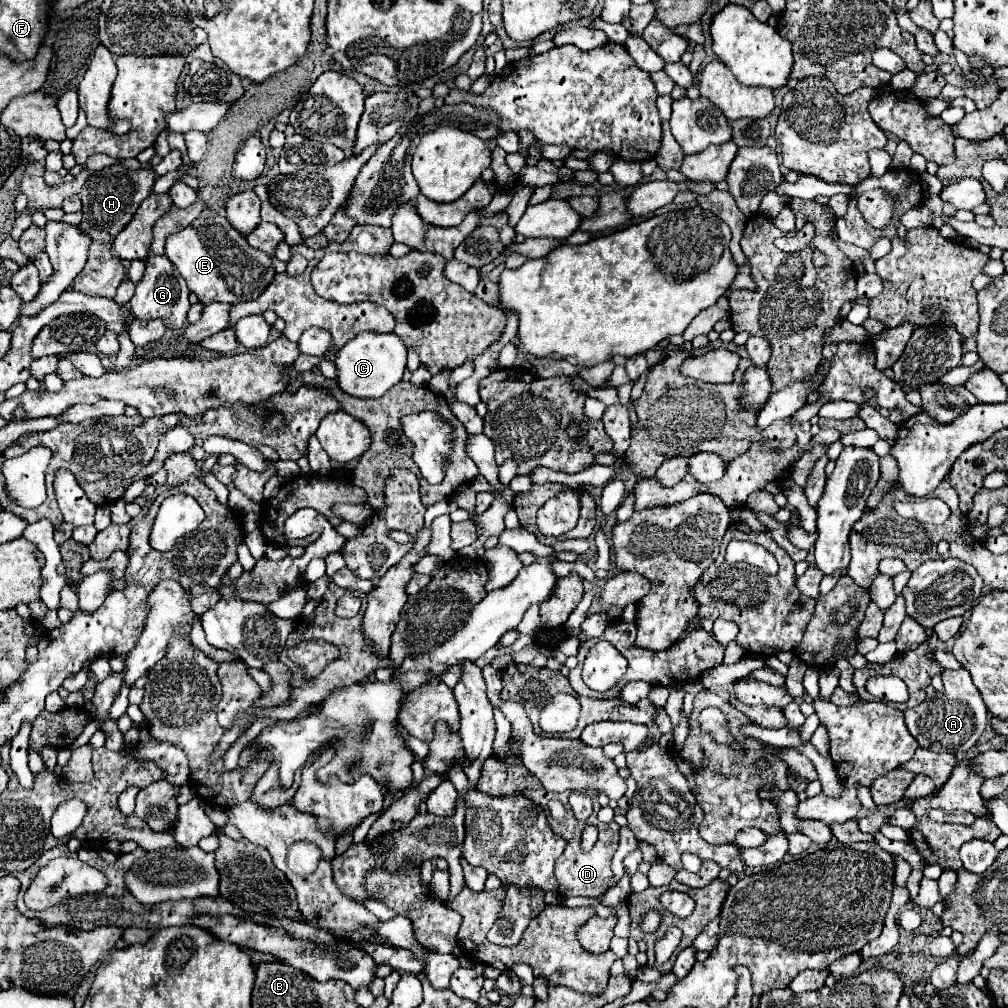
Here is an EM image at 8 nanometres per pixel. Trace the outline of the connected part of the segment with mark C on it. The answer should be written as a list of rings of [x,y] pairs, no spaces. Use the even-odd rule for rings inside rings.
[[[364,332],[358,334],[354,340],[344,344],[334,360],[338,370],[338,386],[360,398],[380,398],[386,390],[398,384],[406,372],[406,352],[408,348],[404,342],[394,334],[380,334],[380,332]]]

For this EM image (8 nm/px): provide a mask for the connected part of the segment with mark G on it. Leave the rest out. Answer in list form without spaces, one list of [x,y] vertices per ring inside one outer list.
[[[148,252],[146,256],[146,272],[142,282],[136,286],[136,294],[130,300],[130,308],[136,314],[136,318],[140,320],[152,320],[152,318],[164,318],[168,322],[170,328],[182,328],[186,322],[186,312],[190,308],[190,300],[188,300],[188,286],[184,282],[184,278],[180,278],[180,272],[176,270],[176,266],[172,266],[172,262],[168,260],[166,254],[158,256]]]

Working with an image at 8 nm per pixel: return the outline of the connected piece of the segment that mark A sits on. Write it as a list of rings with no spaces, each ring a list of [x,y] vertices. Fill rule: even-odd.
[[[943,668],[941,678],[946,700],[924,700],[914,708],[906,708],[904,710],[906,726],[922,748],[934,752],[952,752],[952,754],[968,752],[978,742],[980,734],[988,724],[988,710],[984,706],[982,694],[972,684],[972,676],[968,670]]]

